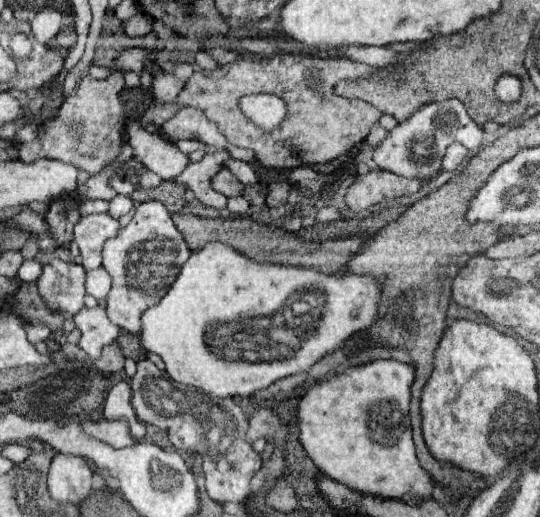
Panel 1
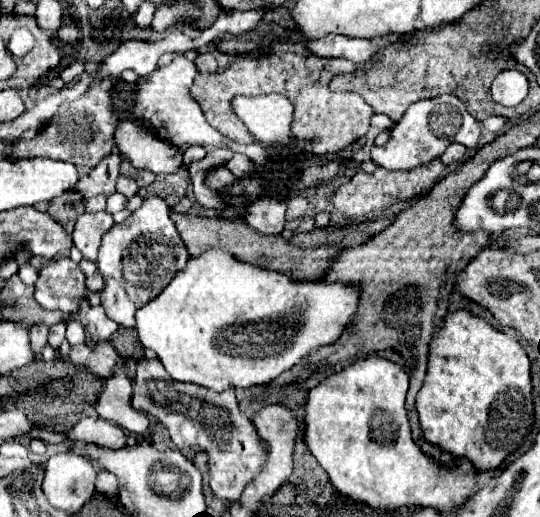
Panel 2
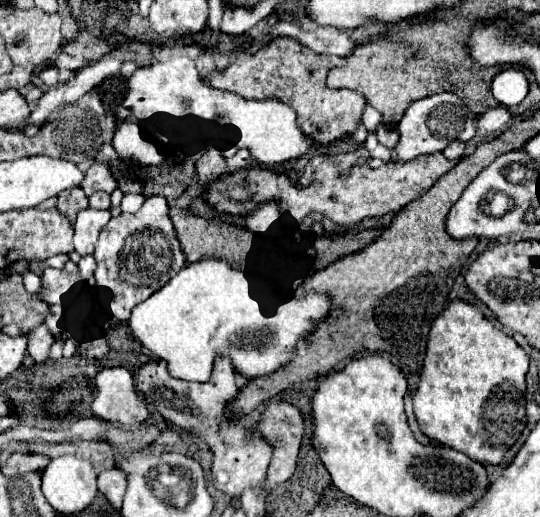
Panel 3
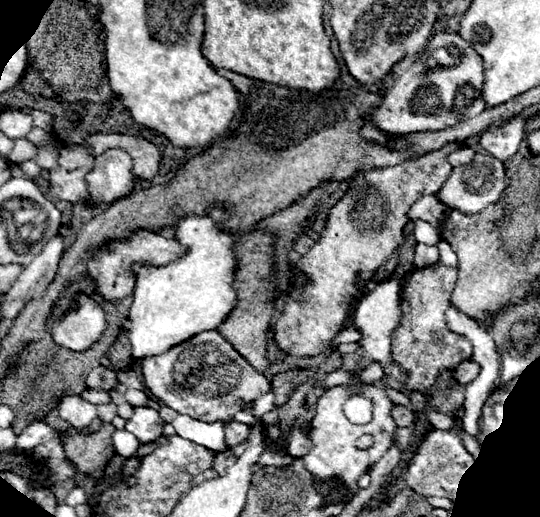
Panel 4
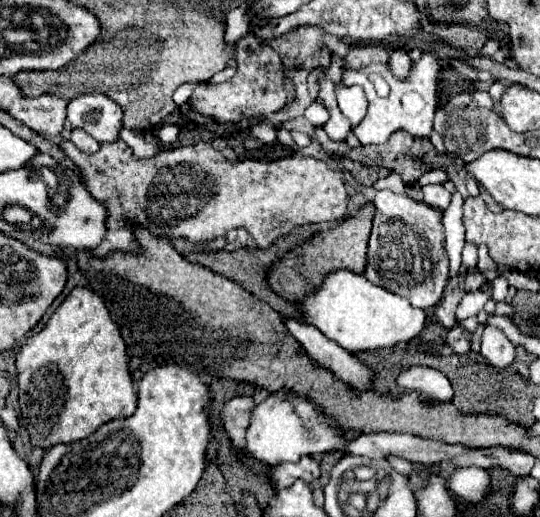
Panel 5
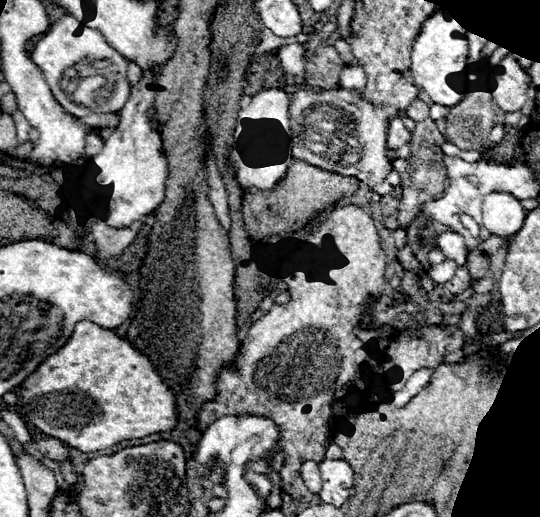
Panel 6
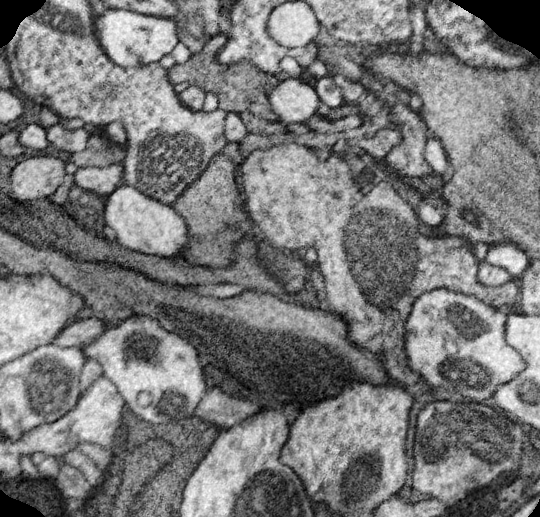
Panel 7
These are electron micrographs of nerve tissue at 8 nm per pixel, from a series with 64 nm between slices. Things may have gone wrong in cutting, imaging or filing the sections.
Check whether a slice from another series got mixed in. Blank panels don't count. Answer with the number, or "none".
none

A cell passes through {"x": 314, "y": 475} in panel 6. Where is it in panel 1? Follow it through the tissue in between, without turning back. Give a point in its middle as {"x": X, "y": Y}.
{"x": 456, "y": 154}

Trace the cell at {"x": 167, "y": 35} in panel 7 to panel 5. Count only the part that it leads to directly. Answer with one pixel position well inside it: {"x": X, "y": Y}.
{"x": 524, "y": 184}

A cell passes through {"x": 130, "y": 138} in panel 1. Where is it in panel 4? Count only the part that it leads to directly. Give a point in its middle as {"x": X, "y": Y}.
{"x": 299, "y": 442}

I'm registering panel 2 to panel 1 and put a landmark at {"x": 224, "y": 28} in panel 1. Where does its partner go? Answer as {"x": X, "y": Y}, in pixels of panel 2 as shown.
{"x": 224, "y": 28}

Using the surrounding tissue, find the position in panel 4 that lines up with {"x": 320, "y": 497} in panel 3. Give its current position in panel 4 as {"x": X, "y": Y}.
{"x": 89, "y": 94}

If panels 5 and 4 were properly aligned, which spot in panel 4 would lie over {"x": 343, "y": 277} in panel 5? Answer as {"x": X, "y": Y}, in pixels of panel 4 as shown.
{"x": 215, "y": 313}

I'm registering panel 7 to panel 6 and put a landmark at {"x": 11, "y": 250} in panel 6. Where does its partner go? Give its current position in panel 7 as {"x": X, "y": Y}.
{"x": 189, "y": 504}

